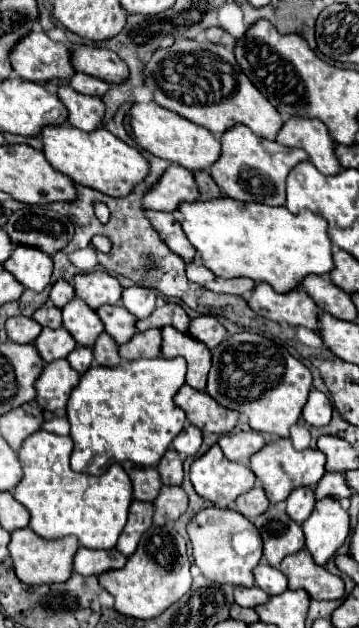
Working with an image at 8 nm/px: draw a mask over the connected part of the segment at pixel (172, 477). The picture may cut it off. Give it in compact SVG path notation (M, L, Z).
M168 449L156 469L158 469L164 485L182 485L184 469L182 469L182 459L176 453L176 449Z

